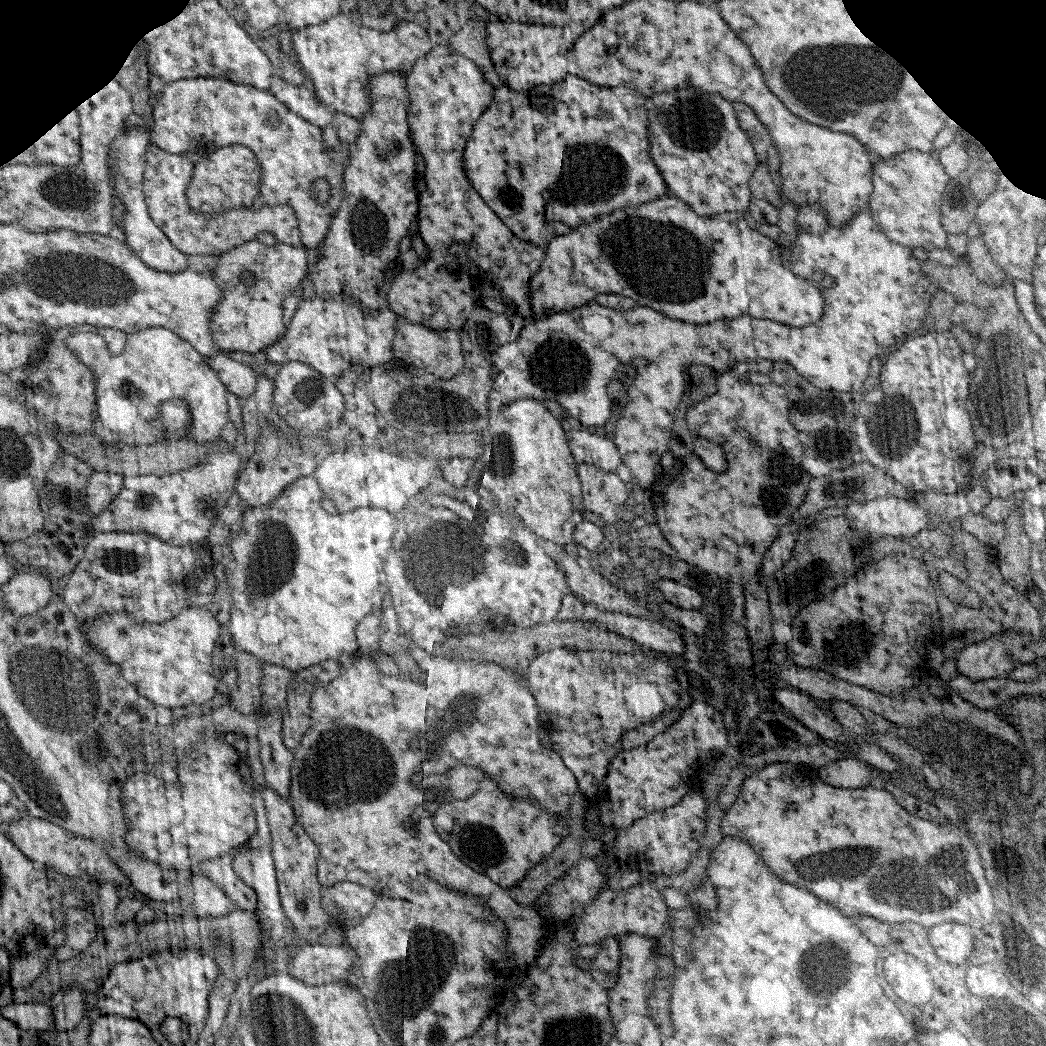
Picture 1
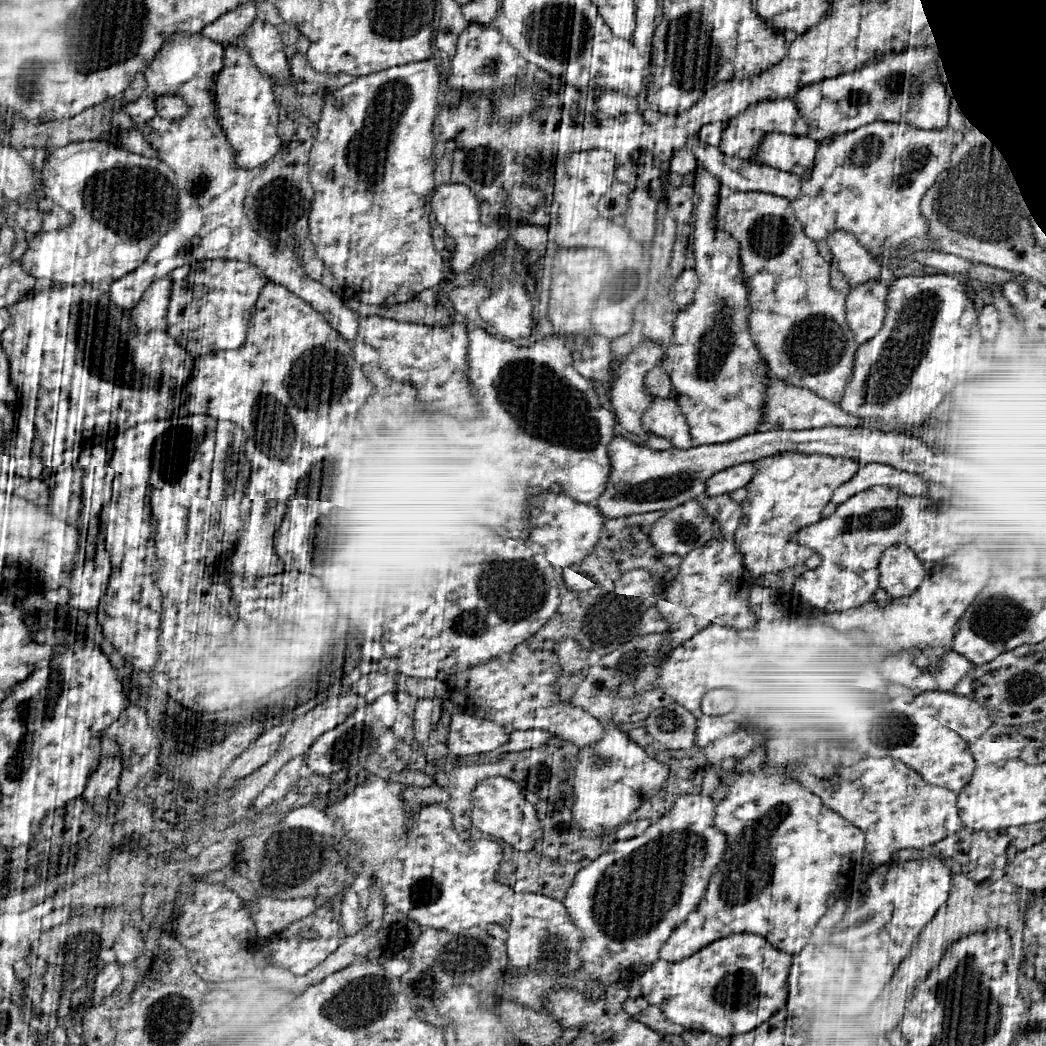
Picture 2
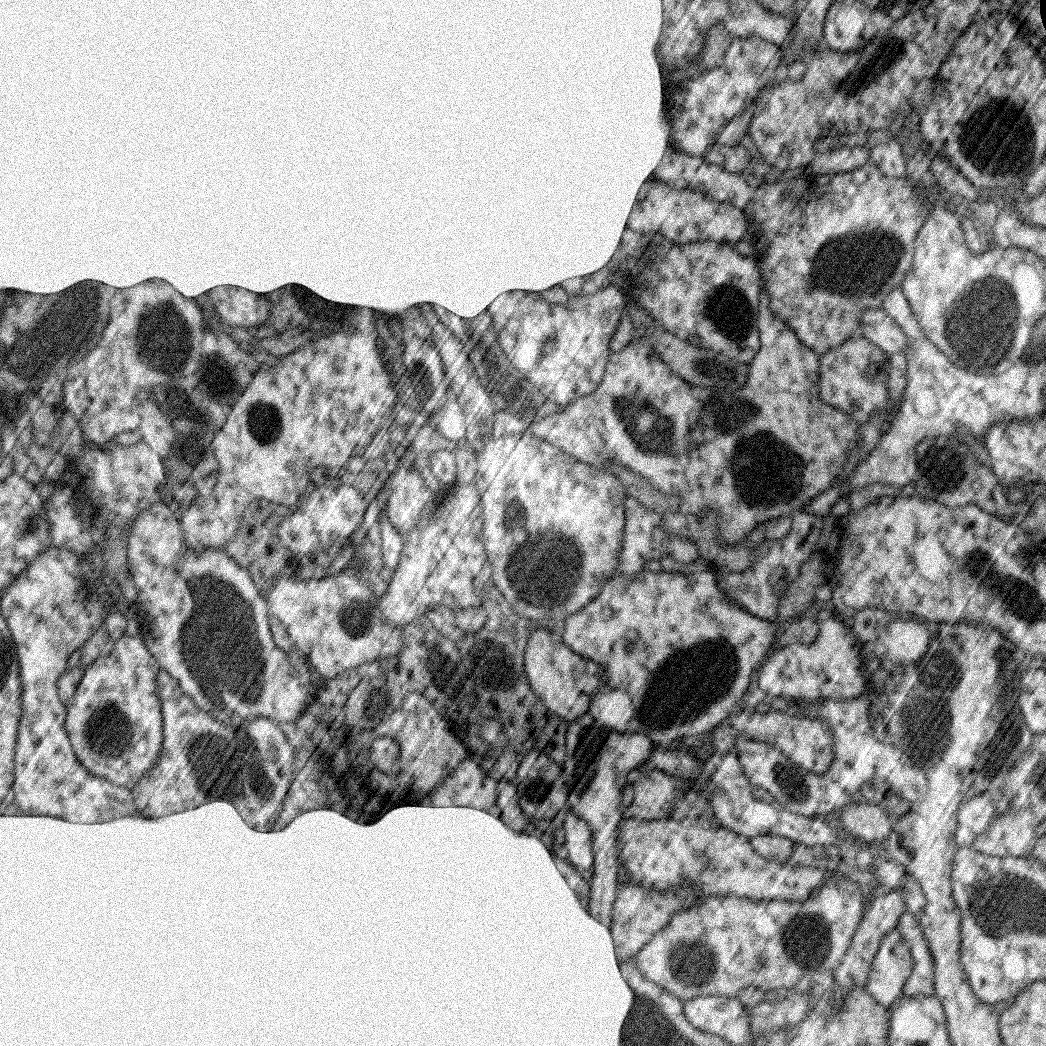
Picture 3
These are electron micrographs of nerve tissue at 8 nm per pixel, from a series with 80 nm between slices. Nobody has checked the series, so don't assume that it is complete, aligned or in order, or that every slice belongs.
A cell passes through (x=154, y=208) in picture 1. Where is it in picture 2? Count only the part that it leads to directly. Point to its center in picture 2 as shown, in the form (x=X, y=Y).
(x=851, y=542)

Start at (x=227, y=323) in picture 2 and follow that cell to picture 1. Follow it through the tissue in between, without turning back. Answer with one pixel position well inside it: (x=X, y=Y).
(x=347, y=902)

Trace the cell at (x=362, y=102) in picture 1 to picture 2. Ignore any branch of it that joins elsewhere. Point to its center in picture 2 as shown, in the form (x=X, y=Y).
(x=1003, y=791)

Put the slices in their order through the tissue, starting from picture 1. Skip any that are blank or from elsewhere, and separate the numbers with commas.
1, 3, 2

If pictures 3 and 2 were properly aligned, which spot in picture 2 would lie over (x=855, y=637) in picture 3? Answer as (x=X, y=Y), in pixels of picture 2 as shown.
(x=463, y=255)

